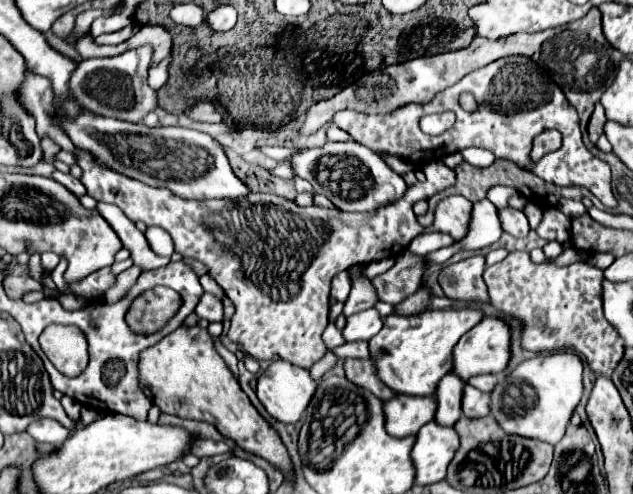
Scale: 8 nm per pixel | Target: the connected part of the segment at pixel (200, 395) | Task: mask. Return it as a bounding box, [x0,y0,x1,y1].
[140,324,294,476]

